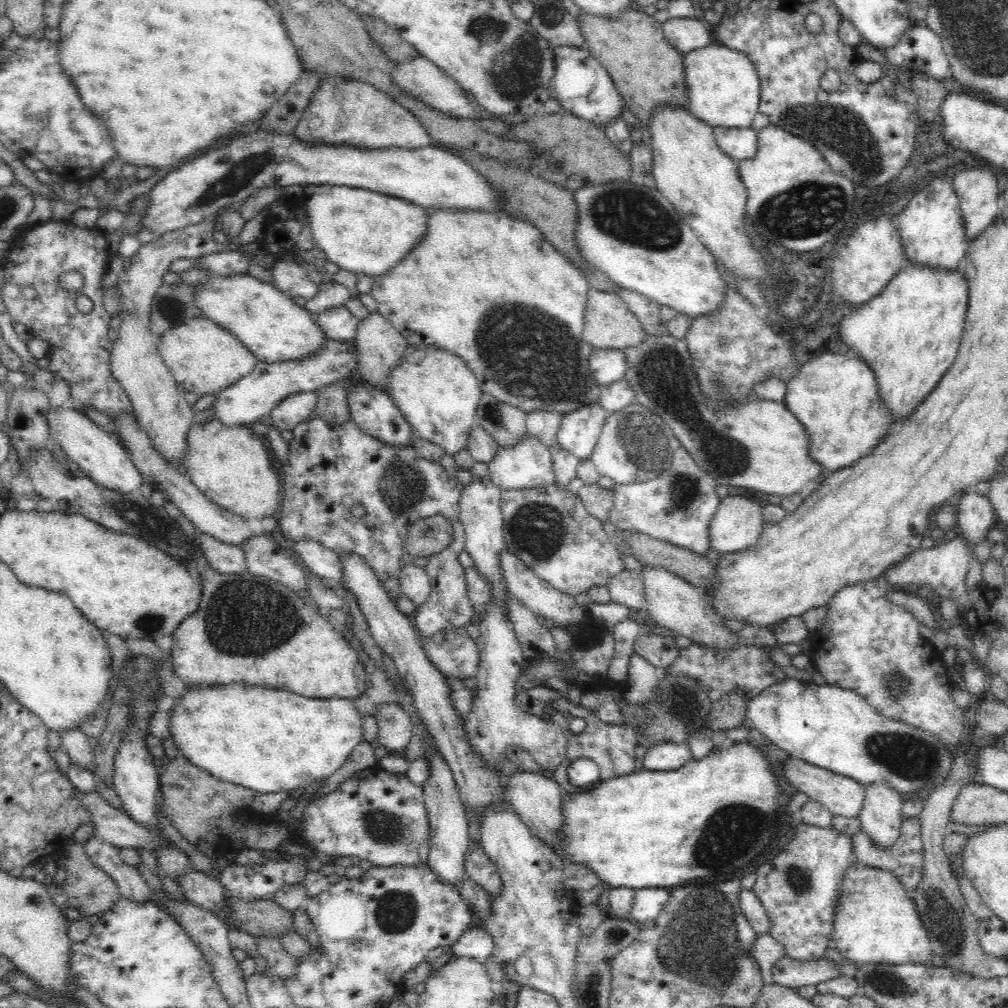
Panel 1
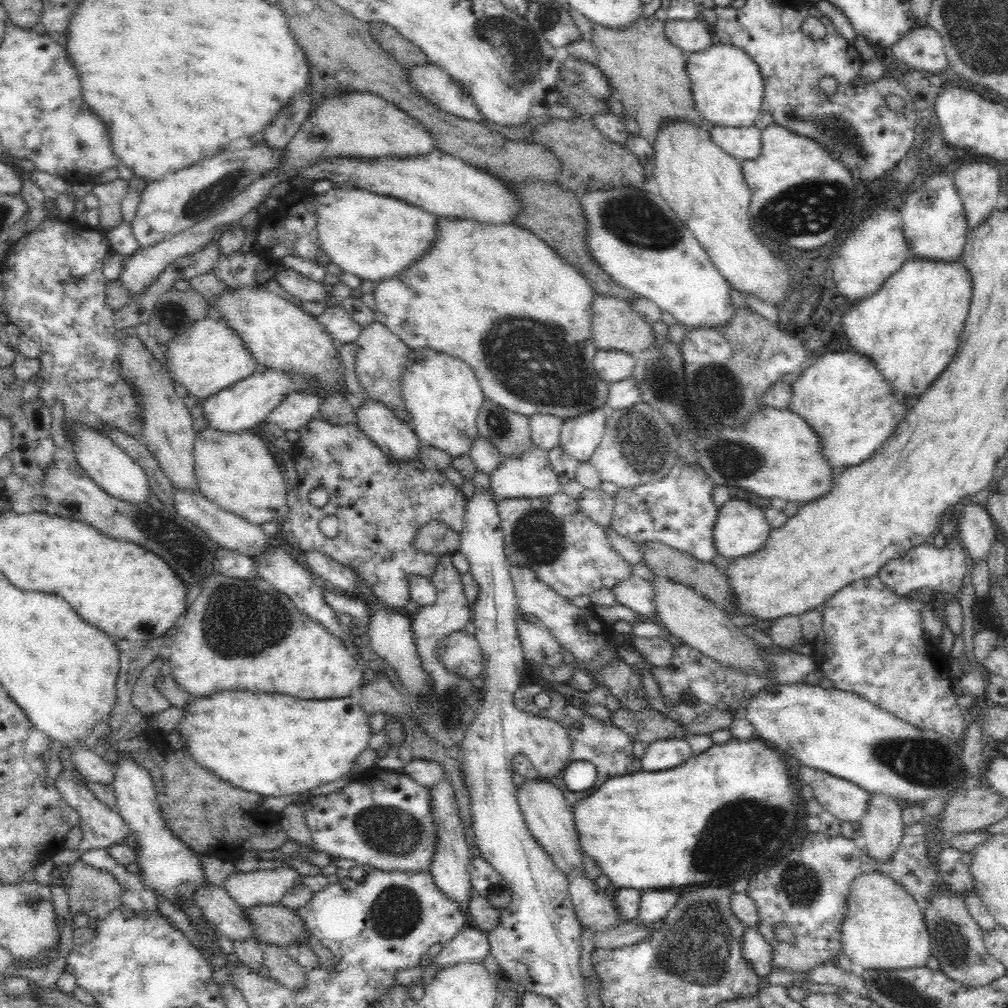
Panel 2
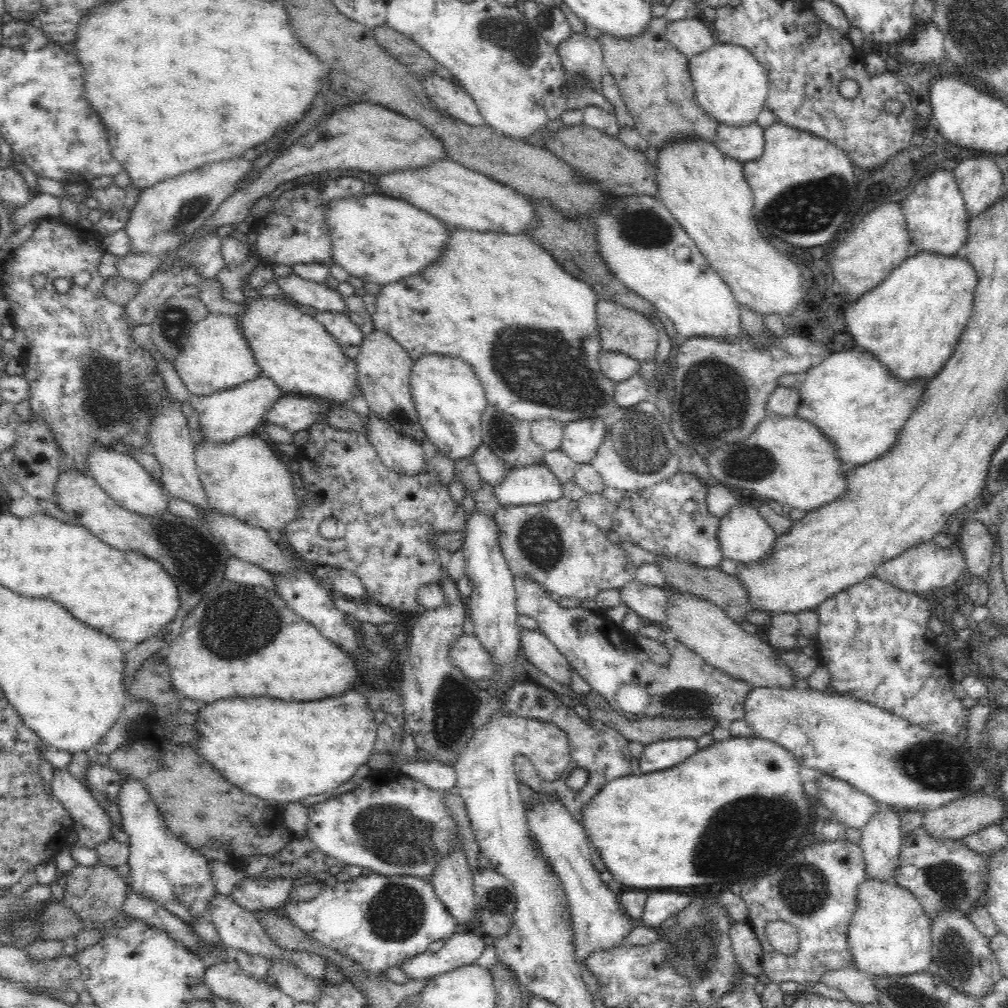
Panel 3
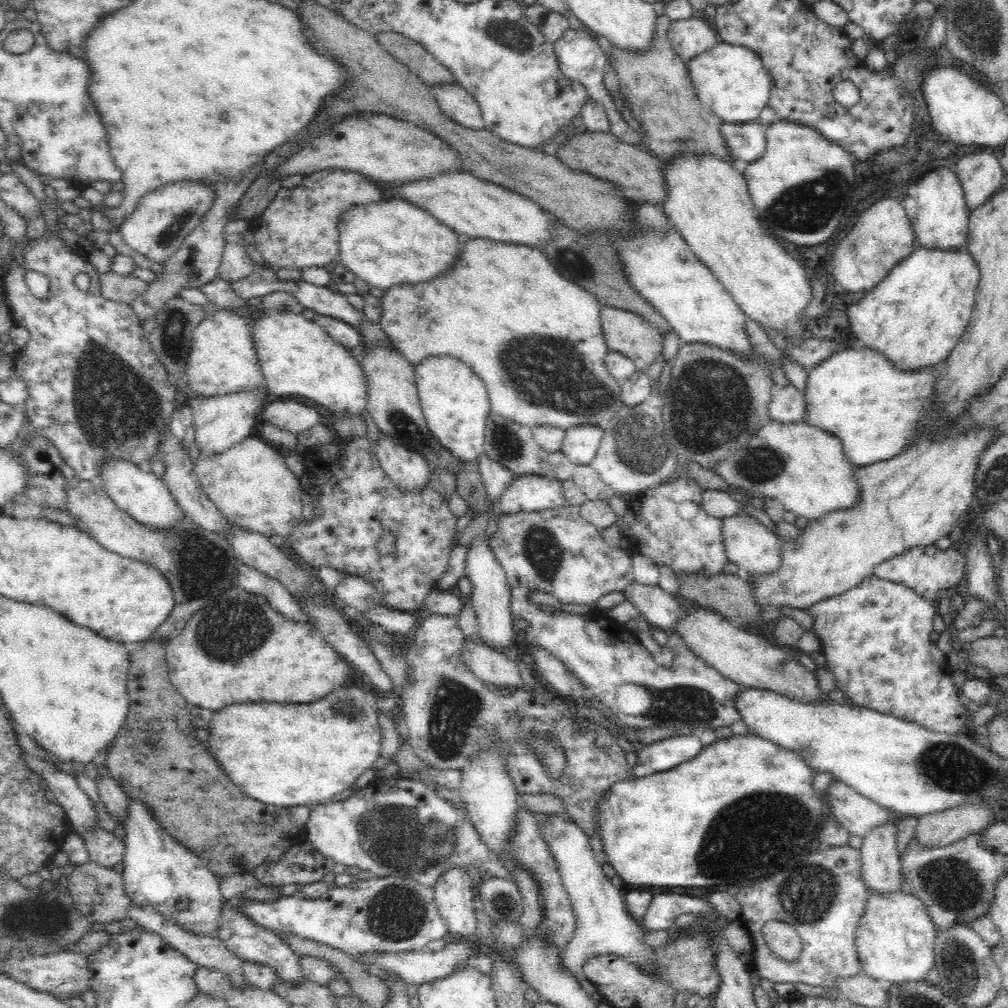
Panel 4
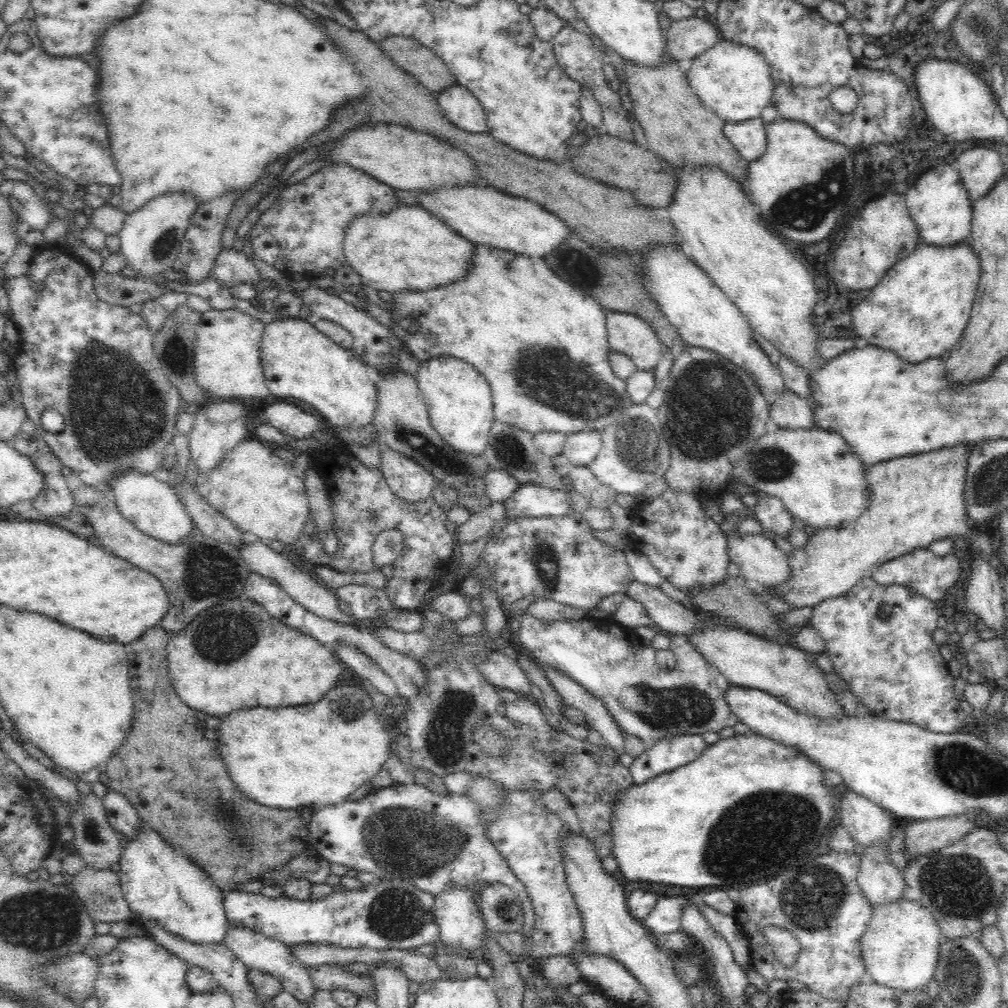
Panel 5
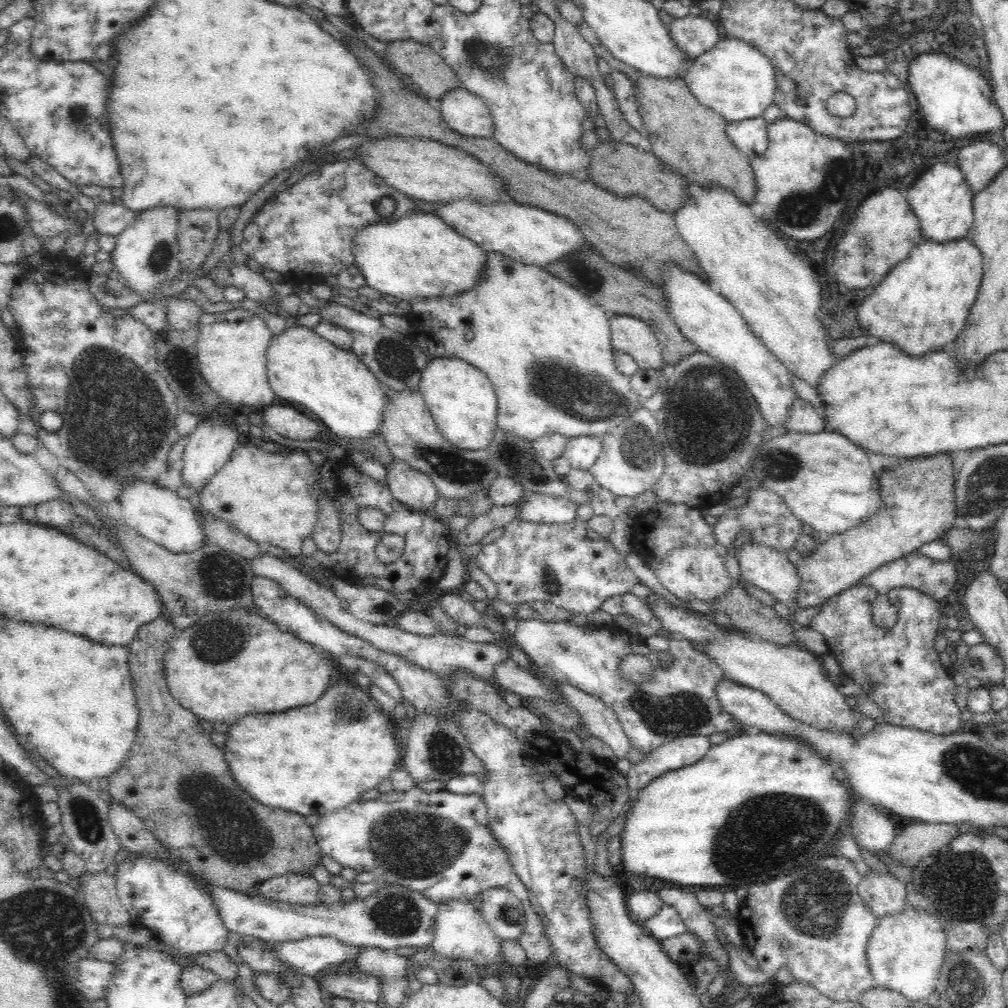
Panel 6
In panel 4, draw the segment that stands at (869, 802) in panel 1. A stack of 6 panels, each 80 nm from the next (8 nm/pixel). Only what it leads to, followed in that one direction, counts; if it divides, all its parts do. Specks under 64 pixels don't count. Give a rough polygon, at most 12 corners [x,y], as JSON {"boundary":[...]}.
{"boundary":[[896,827],[863,840],[860,876],[871,894],[901,890]]}

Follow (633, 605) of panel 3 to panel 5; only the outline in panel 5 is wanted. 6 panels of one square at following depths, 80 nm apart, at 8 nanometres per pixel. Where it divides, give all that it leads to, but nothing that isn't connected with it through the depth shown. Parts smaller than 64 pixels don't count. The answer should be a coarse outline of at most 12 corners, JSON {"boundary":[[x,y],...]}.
{"boundary":[[632,582],[628,597],[640,602],[653,625],[687,638],[702,630],[692,612],[658,588]]}

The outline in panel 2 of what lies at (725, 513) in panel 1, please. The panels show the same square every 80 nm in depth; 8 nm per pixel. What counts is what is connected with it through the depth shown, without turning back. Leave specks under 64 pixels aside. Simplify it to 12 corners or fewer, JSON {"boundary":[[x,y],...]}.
{"boundary":[[729,500],[713,530],[717,554],[757,553],[773,529],[763,508]]}

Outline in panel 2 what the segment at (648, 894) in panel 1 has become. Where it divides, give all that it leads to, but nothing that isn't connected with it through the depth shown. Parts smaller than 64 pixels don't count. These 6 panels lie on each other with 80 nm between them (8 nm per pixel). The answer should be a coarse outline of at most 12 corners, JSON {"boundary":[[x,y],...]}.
{"boundary":[[641,891],[637,922],[652,926],[675,907],[679,894]]}

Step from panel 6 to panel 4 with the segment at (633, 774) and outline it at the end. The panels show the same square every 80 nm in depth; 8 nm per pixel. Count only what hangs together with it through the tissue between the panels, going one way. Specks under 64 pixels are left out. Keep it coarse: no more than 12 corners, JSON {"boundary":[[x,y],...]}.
{"boundary":[[699,735],[643,746],[635,778],[670,770],[703,749]]}

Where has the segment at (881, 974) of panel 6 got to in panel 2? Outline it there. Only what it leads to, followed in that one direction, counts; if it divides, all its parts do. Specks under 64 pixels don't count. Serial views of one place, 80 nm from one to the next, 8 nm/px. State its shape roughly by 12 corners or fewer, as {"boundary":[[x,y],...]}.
{"boundary":[[900,883],[851,884],[841,945],[865,970],[925,967],[930,931]]}

